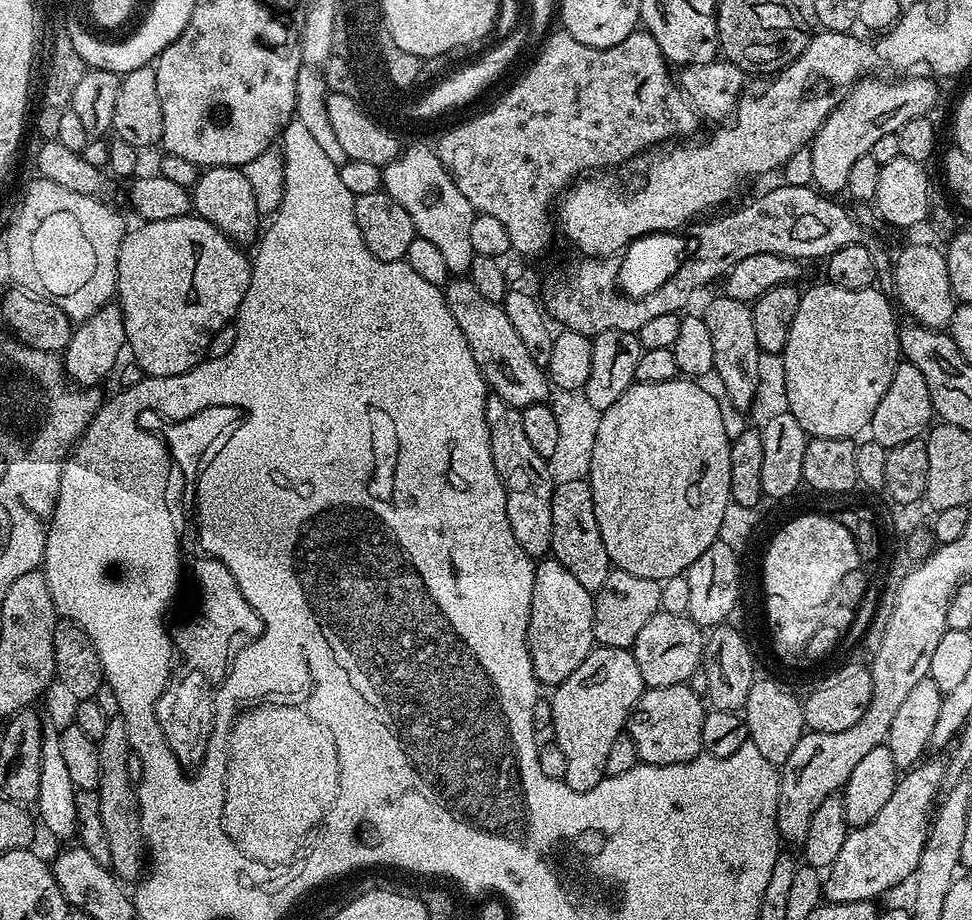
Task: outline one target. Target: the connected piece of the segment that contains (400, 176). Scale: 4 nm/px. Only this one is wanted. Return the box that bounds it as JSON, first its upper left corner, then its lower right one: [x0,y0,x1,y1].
[382,144,477,274]

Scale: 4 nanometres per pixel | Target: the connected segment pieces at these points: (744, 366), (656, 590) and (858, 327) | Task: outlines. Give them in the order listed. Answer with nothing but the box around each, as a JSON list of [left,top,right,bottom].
[[702,294,762,407],[594,570,661,648],[782,282,902,438]]

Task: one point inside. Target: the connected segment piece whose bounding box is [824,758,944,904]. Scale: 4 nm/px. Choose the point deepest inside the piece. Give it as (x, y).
(875, 857)

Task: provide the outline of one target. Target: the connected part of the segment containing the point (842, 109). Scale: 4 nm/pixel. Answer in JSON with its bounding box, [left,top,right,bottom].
[810,75,937,194]

